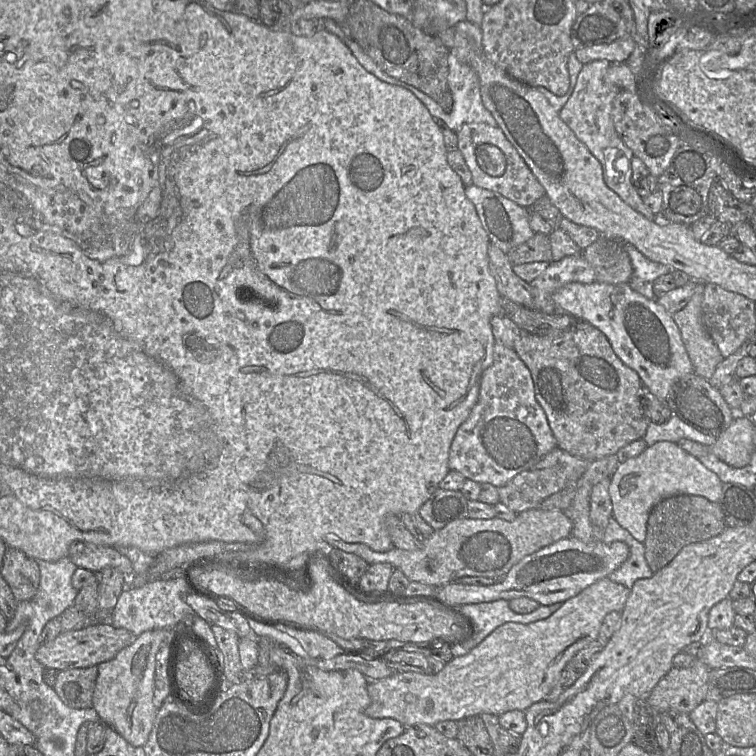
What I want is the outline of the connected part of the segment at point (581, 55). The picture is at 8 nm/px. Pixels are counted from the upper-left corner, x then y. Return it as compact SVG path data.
M624 36L613 42L575 49L574 54L582 64L606 59L610 62L625 62L636 46L636 36Z

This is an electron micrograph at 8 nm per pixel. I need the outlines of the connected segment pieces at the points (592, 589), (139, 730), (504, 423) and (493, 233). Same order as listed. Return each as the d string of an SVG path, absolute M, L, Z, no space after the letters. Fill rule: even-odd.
M608 577L601 578L579 594L564 601L561 607L546 619L530 624L507 622L497 627L469 653L453 657L437 674L403 672L369 681L367 691L371 703L364 713L374 719L395 719L405 727L416 724L434 727L442 721L458 722L484 713L500 716L512 710L526 711L533 704L545 700L545 696L557 684L563 669L571 659L598 639L605 616L612 611L622 612L629 594L630 589L627 587L612 582Z
M180 628L146 631L136 637L130 646L118 652L113 659L97 665L98 676L93 694L93 708L97 711L103 723L112 727L133 746L143 747L148 741L158 712L153 704L156 655L160 648L164 644L168 644L178 632L180 632Z
M500 343L493 347L493 362L480 379L478 398L468 418L459 426L450 447L449 468L478 483L502 487L520 472L531 468L558 446L547 416L536 400L531 373L516 351Z
M466 186L465 194L474 204L490 242L504 253L528 241L535 232L529 223L529 210L497 192Z

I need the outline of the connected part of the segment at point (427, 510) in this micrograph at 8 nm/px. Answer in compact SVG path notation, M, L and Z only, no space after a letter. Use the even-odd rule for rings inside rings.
M437 488L420 507L420 516L434 529L440 530L449 522L468 518L468 500L460 490Z

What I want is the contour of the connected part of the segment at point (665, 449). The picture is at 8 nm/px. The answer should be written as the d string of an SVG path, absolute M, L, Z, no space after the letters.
M656 442L646 447L638 456L619 463L615 469L609 485L612 517L637 541L643 543L650 511L660 501L671 496L687 494L703 496L711 502L718 503L722 484L714 472L677 443Z

